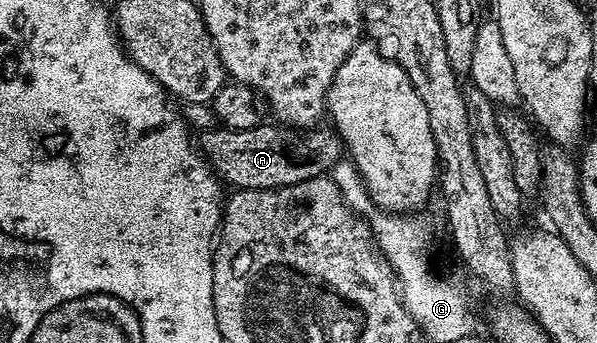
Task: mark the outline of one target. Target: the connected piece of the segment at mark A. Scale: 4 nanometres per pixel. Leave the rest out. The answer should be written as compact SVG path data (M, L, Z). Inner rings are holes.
M265 124L241 130L217 128L203 131L198 138L198 149L217 175L227 185L229 182L229 187L261 190L327 175L332 166L341 161L342 139L335 129L324 124L305 130L283 124Z

